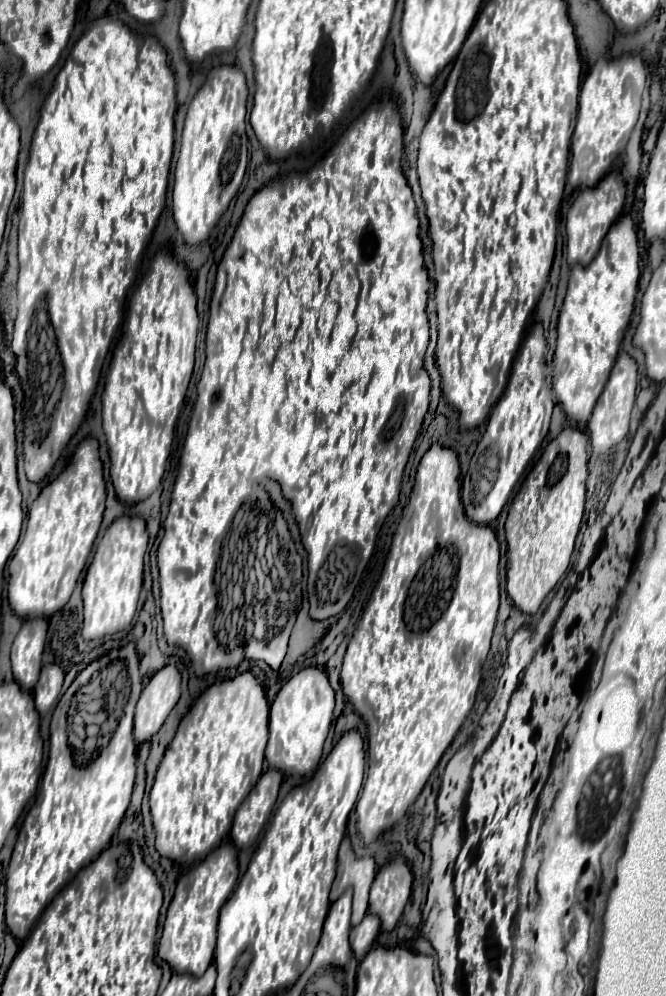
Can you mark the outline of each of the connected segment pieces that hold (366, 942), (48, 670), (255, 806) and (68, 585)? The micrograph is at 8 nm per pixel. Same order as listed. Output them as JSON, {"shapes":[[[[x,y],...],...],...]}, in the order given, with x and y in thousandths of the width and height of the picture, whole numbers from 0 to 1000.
{"shapes":[[[[550,917],[544,927],[529,931],[526,949],[529,949],[529,955],[538,961],[538,965],[556,955],[562,943],[568,939],[568,933],[571,933],[571,923],[562,917]]],[[[75,666],[63,670],[60,682],[51,690],[51,706],[60,718],[69,718],[84,710],[93,696],[93,684],[96,684],[96,674],[87,668]]],[[[402,772],[393,776],[387,786],[378,790],[372,800],[363,804],[348,826],[348,844],[357,852],[375,850],[408,818],[408,810],[417,802],[423,776]]],[[[132,439],[114,449],[99,471],[42,507],[39,535],[12,565],[12,603],[27,619],[75,619],[102,605],[147,537],[156,503],[159,487],[147,445]]]]}

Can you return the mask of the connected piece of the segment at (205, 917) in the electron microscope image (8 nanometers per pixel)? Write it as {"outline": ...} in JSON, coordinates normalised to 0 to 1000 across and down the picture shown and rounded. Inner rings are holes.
{"outline":[[[333,846],[321,854],[315,854],[306,864],[291,866],[273,881],[273,885],[267,885],[261,903],[252,911],[246,935],[237,945],[237,959],[255,967],[261,977],[285,977],[297,981],[309,975],[309,969],[315,969],[324,949],[327,915],[351,895],[354,883],[354,850],[345,846]]]}

